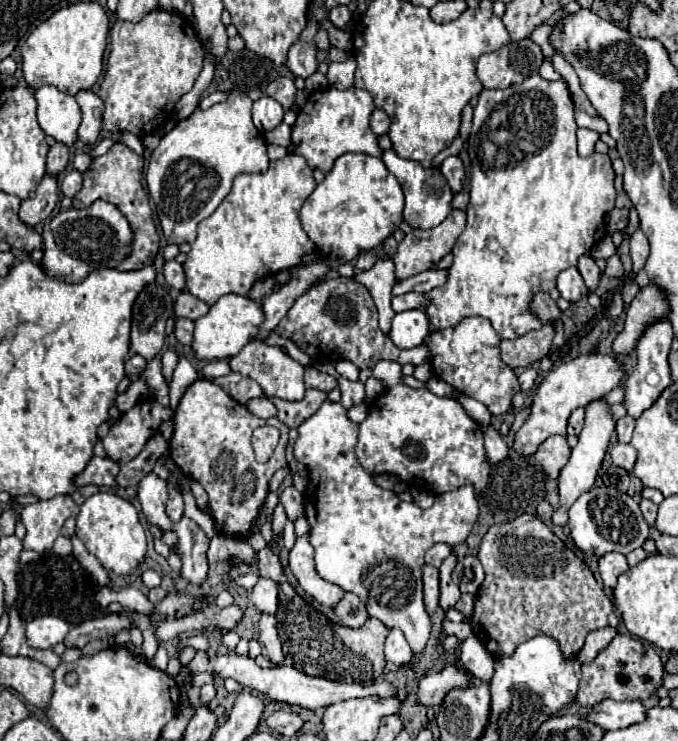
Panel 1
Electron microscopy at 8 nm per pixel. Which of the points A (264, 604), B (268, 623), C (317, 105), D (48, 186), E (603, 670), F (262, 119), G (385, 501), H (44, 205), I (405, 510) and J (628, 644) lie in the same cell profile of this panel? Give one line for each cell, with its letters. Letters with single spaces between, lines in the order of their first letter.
A
B
C
D H
E J
F
G I

